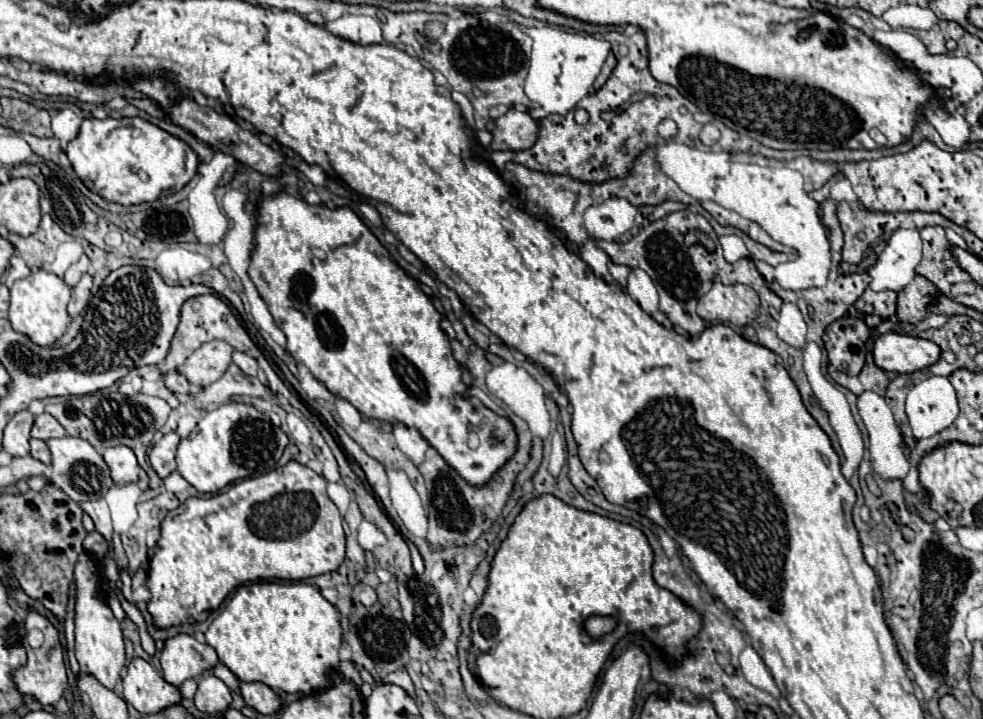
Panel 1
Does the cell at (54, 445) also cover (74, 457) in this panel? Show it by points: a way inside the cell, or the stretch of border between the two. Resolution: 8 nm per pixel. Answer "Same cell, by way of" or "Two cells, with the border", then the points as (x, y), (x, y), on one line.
Same cell, by way of (64, 447)

